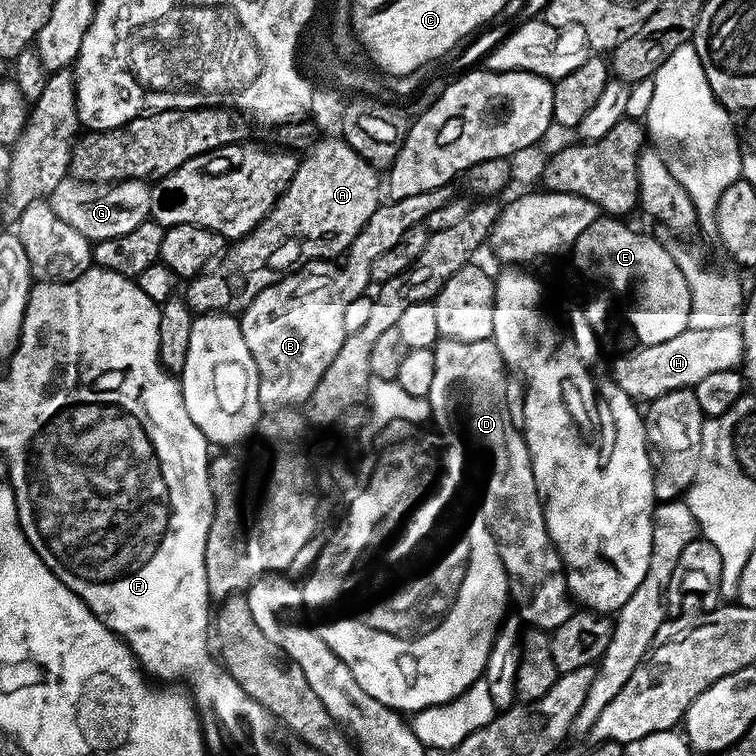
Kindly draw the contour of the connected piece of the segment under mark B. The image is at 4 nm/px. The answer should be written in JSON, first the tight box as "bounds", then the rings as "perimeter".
{"bounds":[239,187,449,410],"perimeter":[[[447,187],[435,188],[422,194],[410,194],[410,198],[381,203],[354,238],[346,255],[339,261],[340,265],[328,260],[317,260],[293,272],[291,276],[283,276],[278,283],[266,286],[266,290],[262,290],[262,294],[258,294],[258,298],[254,298],[254,302],[250,302],[250,306],[244,309],[239,317],[240,329],[242,338],[246,338],[246,346],[250,346],[254,366],[258,366],[258,398],[265,409],[275,410],[307,401],[310,390],[314,390],[318,378],[330,364],[330,358],[334,358],[334,354],[338,354],[342,346],[346,335],[342,326],[342,314],[346,314],[346,306],[350,306],[354,298],[369,291],[367,288],[372,280],[373,261],[393,248],[406,230],[416,224],[424,224],[427,216],[435,217],[440,207],[449,201],[448,191]]]}

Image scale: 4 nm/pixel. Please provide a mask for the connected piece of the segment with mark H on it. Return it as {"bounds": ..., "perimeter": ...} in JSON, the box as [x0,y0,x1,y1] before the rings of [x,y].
{"bounds":[610,326,744,402],"perimeter":[[[722,326],[715,330],[694,330],[689,327],[675,338],[666,338],[666,342],[640,344],[619,354],[621,356],[610,364],[616,385],[633,402],[651,402],[680,388],[695,389],[702,378],[718,374],[718,370],[739,369],[744,362],[744,339],[737,326]]]}

